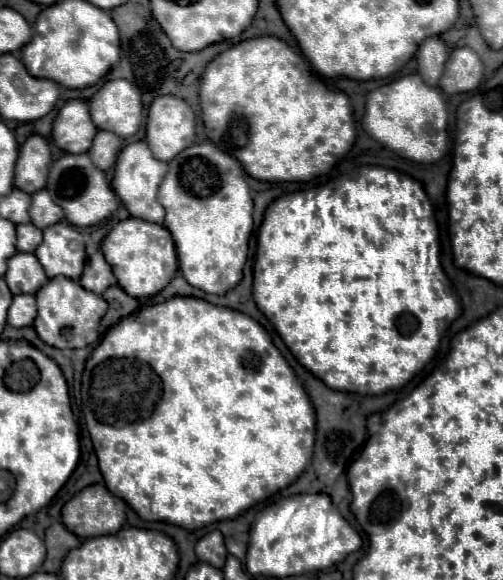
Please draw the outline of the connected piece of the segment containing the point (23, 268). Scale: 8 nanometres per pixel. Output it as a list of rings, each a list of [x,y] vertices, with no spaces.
[[[15,253],[7,261],[9,269],[5,273],[5,281],[11,293],[35,293],[39,287],[47,283],[47,275],[39,265],[39,259],[33,253]]]

